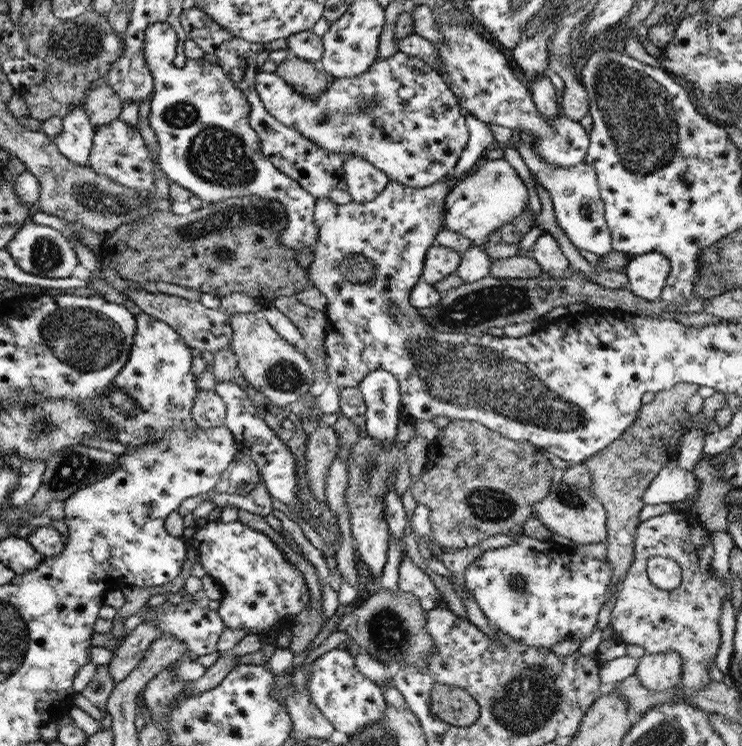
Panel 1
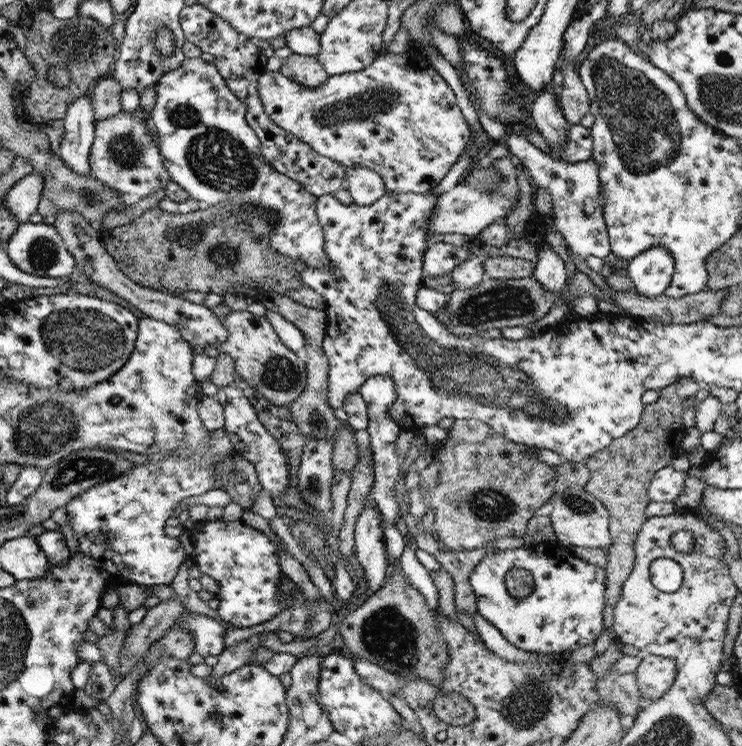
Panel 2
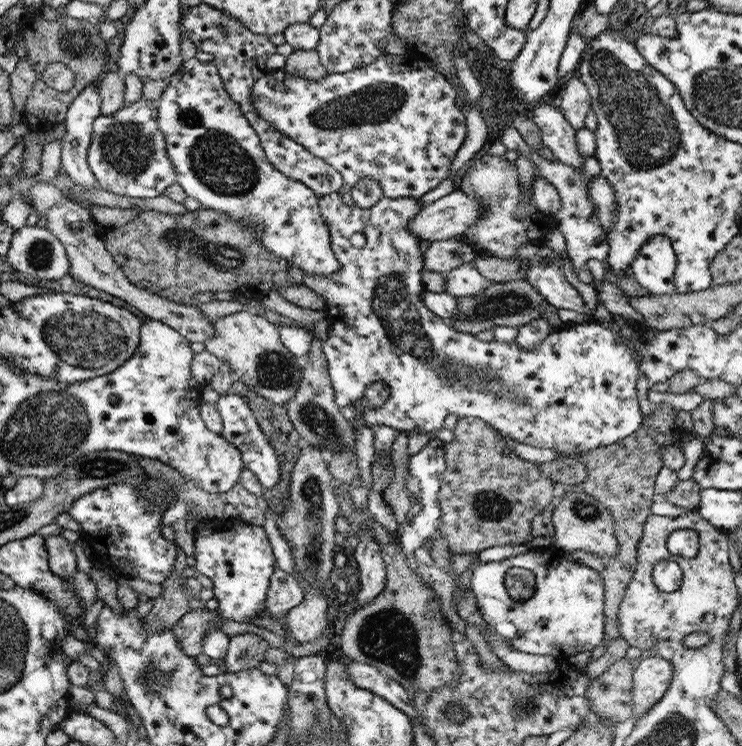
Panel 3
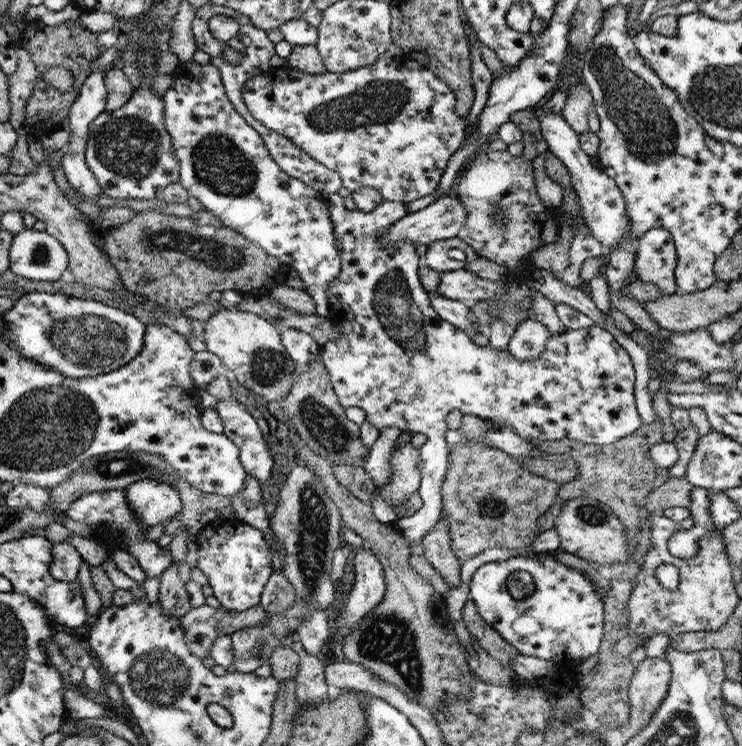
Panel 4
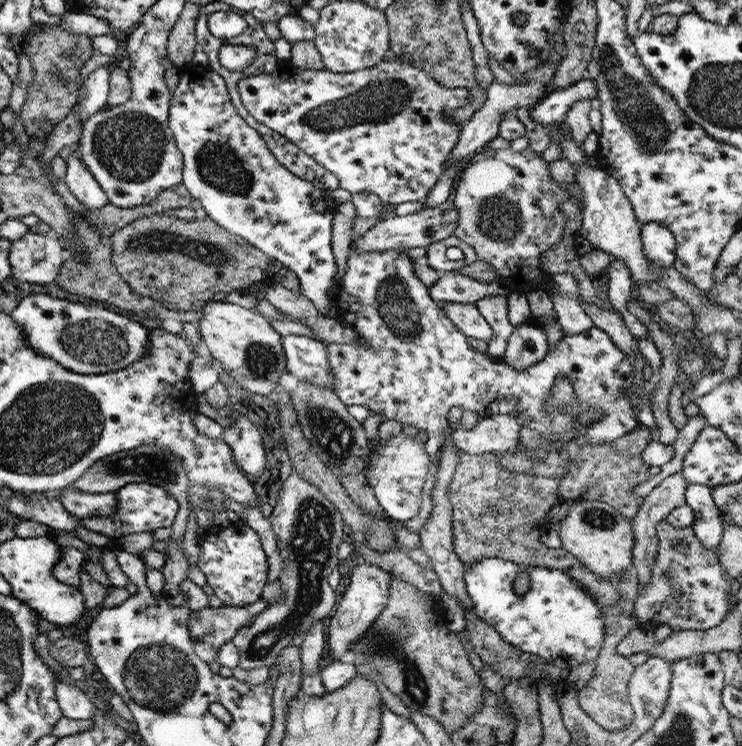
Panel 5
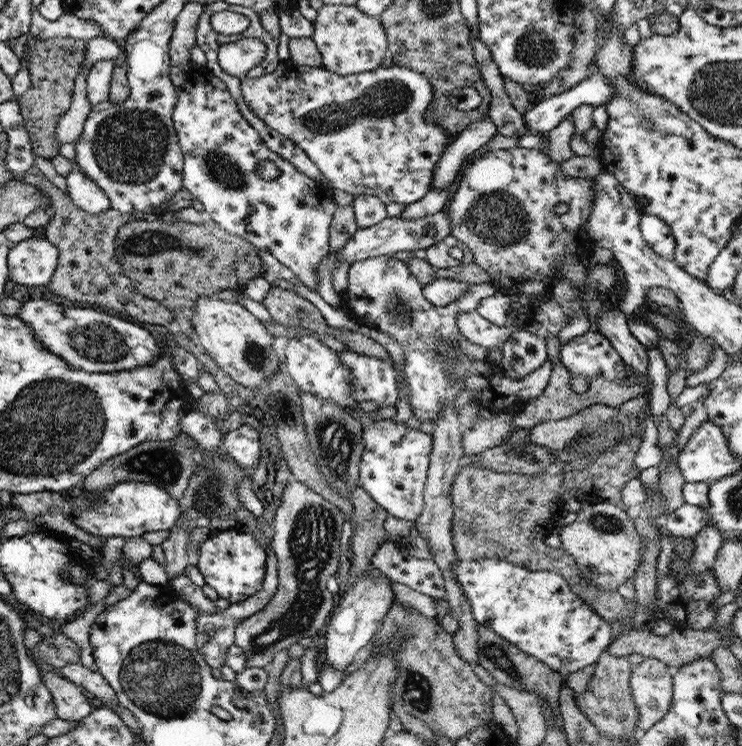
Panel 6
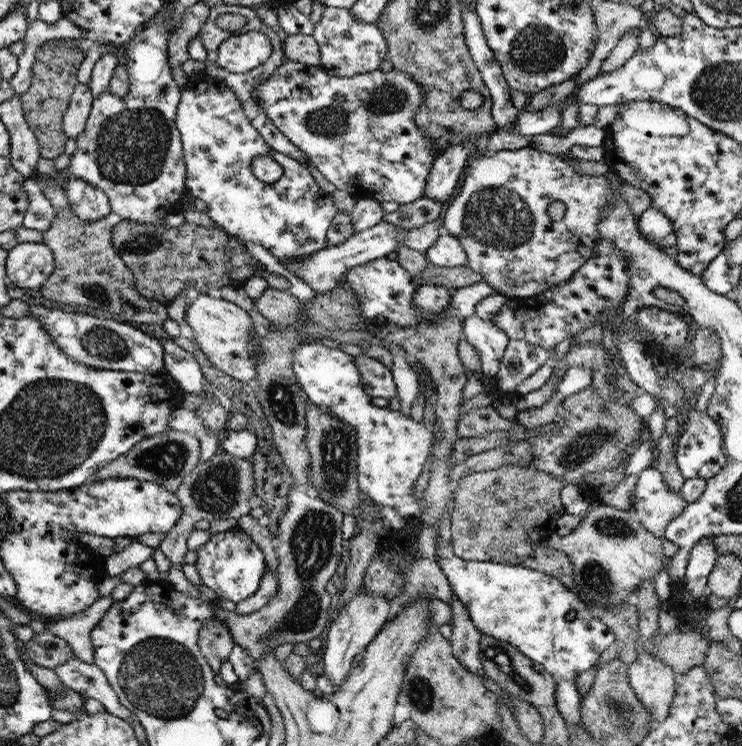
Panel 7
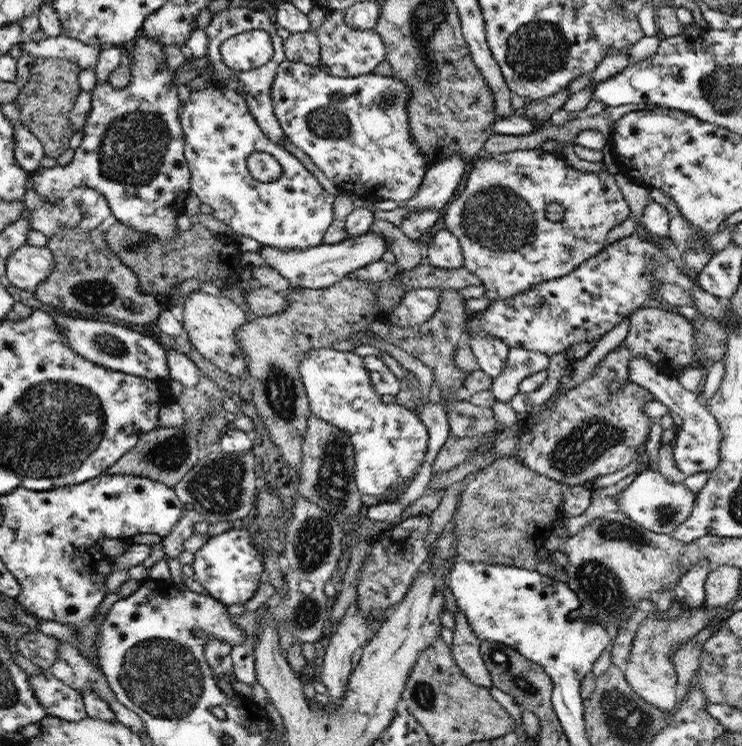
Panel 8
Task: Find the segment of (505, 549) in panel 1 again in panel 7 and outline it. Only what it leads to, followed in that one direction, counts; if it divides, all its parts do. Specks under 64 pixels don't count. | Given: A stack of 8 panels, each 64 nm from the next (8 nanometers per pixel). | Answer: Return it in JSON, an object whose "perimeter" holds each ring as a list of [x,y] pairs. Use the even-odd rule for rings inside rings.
{"perimeter":[[[456,556],[436,561],[478,631],[512,644],[554,677],[557,711],[567,727],[576,727],[581,722],[582,697],[576,677],[596,667],[602,652],[615,642],[614,632],[560,579],[544,572],[507,563],[462,560]]]}

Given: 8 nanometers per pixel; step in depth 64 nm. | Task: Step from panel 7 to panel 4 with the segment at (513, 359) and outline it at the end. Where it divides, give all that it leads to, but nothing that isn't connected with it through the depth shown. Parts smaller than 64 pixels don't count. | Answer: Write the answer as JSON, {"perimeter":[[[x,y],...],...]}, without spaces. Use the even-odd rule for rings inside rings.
{"perimeter":[[[526,319],[515,327],[506,349],[516,360],[534,360],[544,352],[549,337],[548,328],[540,321]]]}

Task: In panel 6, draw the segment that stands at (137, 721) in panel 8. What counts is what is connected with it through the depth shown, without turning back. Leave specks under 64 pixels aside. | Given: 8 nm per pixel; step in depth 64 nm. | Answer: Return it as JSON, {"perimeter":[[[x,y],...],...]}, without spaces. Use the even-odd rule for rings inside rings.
{"perimeter":[[[80,662],[70,664],[61,668],[63,677],[74,683],[86,692],[95,696],[98,703],[105,704],[109,709],[118,706],[119,702],[115,690],[108,684],[108,681],[95,668],[86,668]]]}

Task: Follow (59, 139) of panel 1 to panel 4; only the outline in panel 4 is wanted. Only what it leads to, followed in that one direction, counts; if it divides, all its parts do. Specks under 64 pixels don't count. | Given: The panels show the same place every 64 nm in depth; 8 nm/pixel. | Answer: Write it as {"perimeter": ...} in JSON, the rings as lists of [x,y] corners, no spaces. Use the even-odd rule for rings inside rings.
{"perimeter":[[[105,70],[91,72],[85,80],[85,84],[82,86],[80,94],[74,101],[74,105],[70,107],[69,116],[66,120],[68,126],[70,126],[70,130],[72,130],[72,135],[70,135],[69,142],[64,147],[64,157],[61,160],[61,168],[65,173],[68,183],[70,183],[70,187],[86,200],[93,203],[98,200],[98,197],[101,196],[103,192],[97,184],[96,178],[92,175],[90,169],[88,169],[85,161],[85,152],[90,124],[92,124],[92,120],[95,120],[102,112],[105,112],[104,108],[108,96],[105,85],[105,73]]]}

